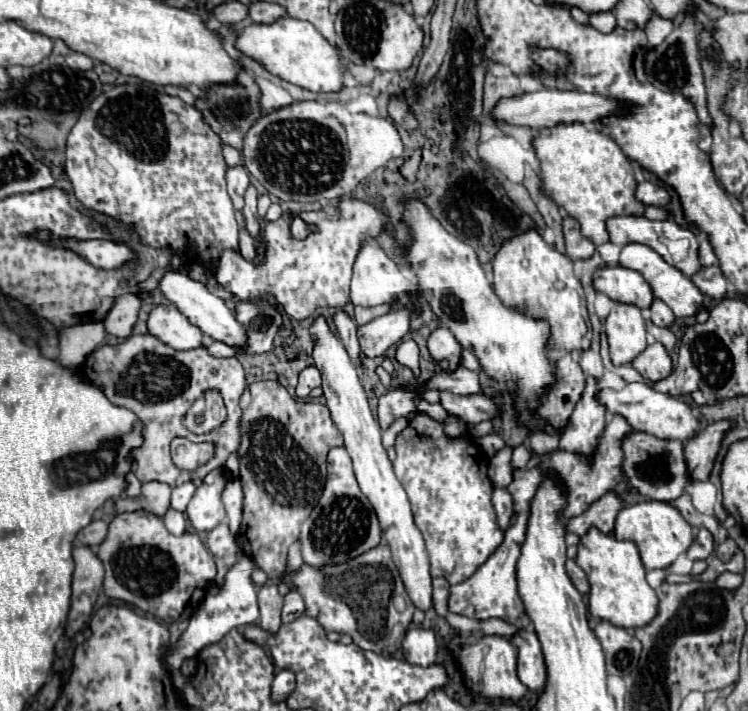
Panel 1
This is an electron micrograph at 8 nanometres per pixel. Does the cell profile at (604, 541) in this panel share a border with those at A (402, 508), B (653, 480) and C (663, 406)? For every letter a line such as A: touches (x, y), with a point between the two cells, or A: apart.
A: apart
B: apart
C: apart

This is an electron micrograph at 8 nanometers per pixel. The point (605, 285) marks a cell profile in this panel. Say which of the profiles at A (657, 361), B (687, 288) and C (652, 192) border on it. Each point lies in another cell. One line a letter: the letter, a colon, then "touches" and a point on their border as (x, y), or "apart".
A: apart
B: touches (643, 277)
C: apart

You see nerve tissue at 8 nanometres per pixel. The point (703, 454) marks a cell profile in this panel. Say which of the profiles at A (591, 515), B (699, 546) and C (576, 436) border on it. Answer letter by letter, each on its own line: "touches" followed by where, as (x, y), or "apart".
A: apart
B: apart
C: apart

